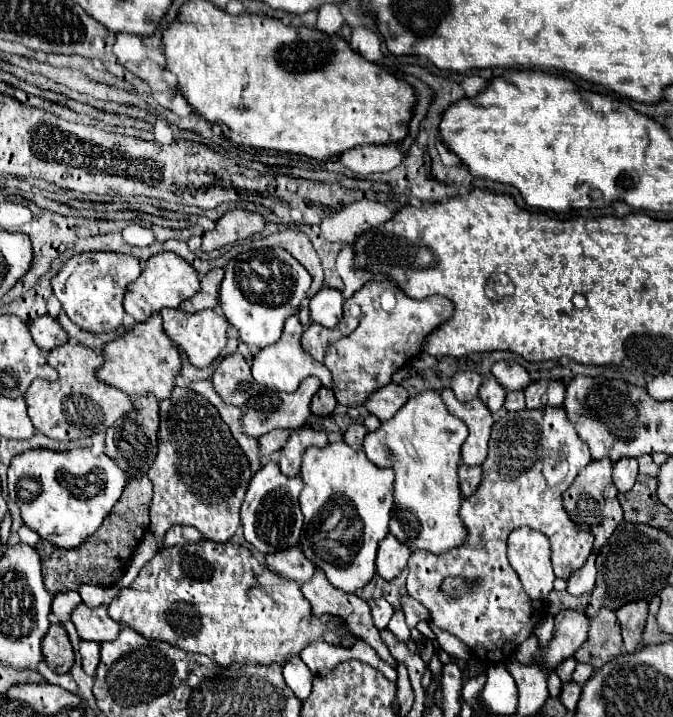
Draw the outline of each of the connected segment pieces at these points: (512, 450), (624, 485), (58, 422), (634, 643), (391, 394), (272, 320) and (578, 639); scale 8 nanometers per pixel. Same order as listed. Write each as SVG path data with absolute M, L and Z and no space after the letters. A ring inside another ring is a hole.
M563 407L507 413L493 425L489 455L481 465L483 481L479 489L461 503L459 515L469 529L467 543L445 555L427 551L411 553L407 593L431 611L439 629L469 645L473 655L483 663L509 661L515 647L529 639L547 615L543 601L531 599L523 591L515 569L509 567L507 537L513 529L527 525L549 537L553 571L563 581L587 561L593 547L593 535L575 529L563 509L561 495L589 461L589 449L579 439ZM449 575L477 579L481 585L477 585L473 593L451 599L445 593L439 593L439 583Z
M623 457L613 465L613 483L621 493L625 493L633 487L635 477L637 477L637 459L635 457Z
M69 341L61 347L55 347L47 355L47 361L57 369L59 379L53 383L35 379L25 393L29 419L43 435L55 441L73 441L73 435L77 439L93 437L95 433L105 433L111 423L131 411L133 401L123 391L97 379L95 371L103 365L103 355L95 353L93 349Z
M641 599L635 603L627 603L621 609L617 609L617 619L621 623L621 635L627 653L635 653L641 647L641 637L647 621L647 609L649 601Z
M389 383L387 387L381 387L379 391L375 391L375 393L365 401L365 407L367 407L369 413L373 413L375 417L379 417L381 421L387 421L387 419L391 419L407 401L409 401L407 389L403 389L401 385Z
M255 249L231 259L219 289L219 301L227 321L237 327L239 339L259 351L279 341L287 317L297 315L301 301L307 297L313 277L285 249Z
M561 611L555 615L555 631L553 641L543 653L543 661L547 669L555 669L563 659L573 657L573 653L587 639L589 617L585 611Z

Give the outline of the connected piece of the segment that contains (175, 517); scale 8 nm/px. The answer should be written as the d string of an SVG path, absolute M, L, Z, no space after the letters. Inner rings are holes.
M175 387L171 399L159 403L161 407L161 429L159 429L159 451L157 459L149 469L149 479L153 483L153 501L151 501L151 523L149 533L157 539L157 549L163 549L163 535L175 525L191 525L205 535L205 539L227 543L239 527L239 509L245 499L245 491L253 477L249 459L245 457L241 445L231 435L225 421L219 417L217 409L207 403L205 397L197 395L191 389Z

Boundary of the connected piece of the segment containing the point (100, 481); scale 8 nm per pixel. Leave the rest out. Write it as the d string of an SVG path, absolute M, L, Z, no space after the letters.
M33 449L17 455L9 467L9 497L19 497L17 505L25 525L63 549L79 547L101 527L125 485L127 477L117 463L105 453L95 457L89 449Z

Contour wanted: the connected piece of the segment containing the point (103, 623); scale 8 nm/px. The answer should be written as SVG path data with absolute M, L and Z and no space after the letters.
M81 603L73 615L71 615L75 627L77 627L77 633L81 639L85 641L97 641L97 643L103 643L103 641L113 641L119 631L121 631L121 623L115 623L109 615L107 615L107 607L95 607L95 609L89 609L85 603Z

